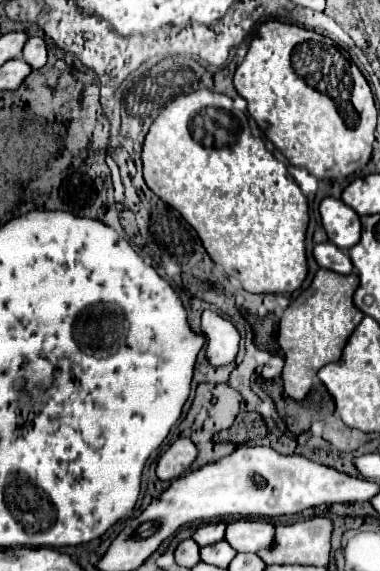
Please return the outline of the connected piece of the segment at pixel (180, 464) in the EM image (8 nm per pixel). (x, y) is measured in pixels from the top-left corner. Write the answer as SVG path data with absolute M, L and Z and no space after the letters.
M178 438L158 460L156 474L160 480L176 480L184 472L190 470L192 462L196 460L196 446L190 438Z

